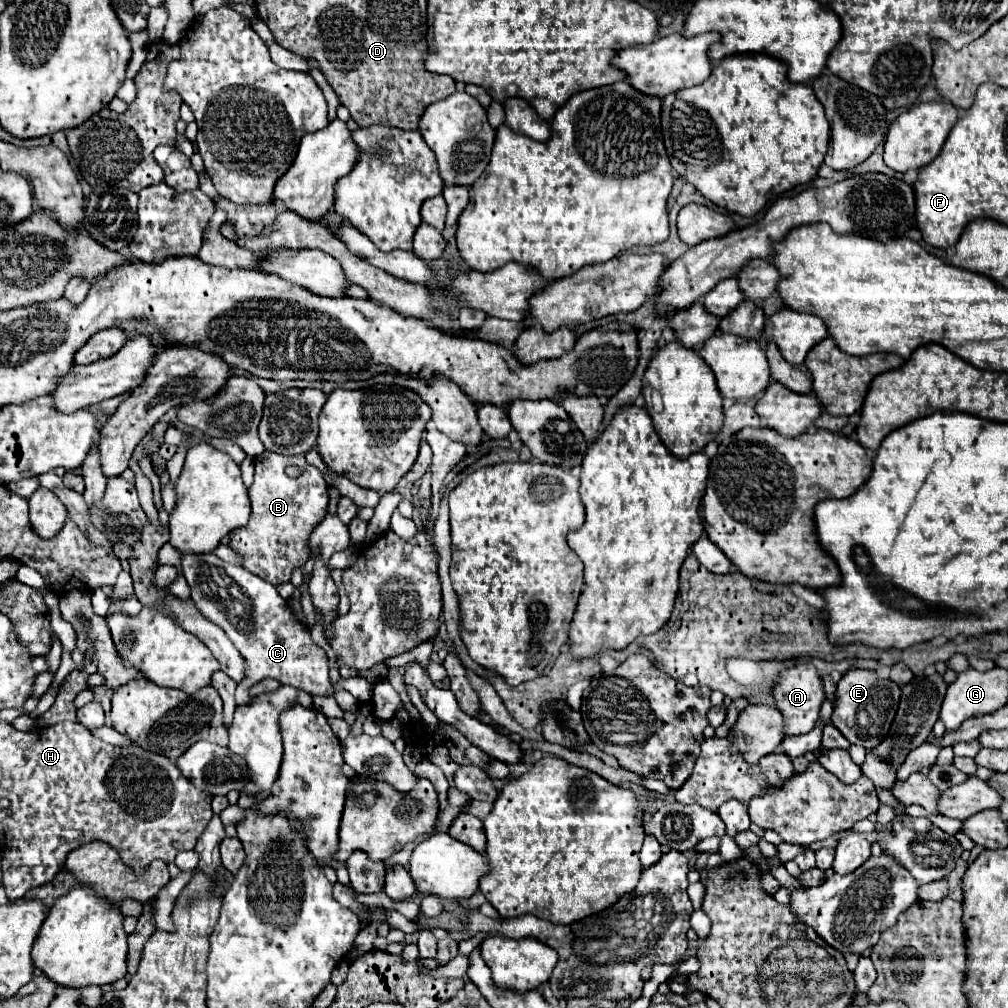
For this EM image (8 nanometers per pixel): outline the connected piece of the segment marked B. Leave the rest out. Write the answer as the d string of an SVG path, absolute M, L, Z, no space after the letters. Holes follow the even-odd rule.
M264 451L254 459L254 483L248 489L252 501L252 517L242 527L230 533L230 549L240 555L242 567L262 577L272 585L288 583L296 567L304 567L310 557L308 537L314 525L324 517L328 507L328 487L322 473L308 465L304 455L284 457ZM284 467L302 467L302 475L290 479Z

